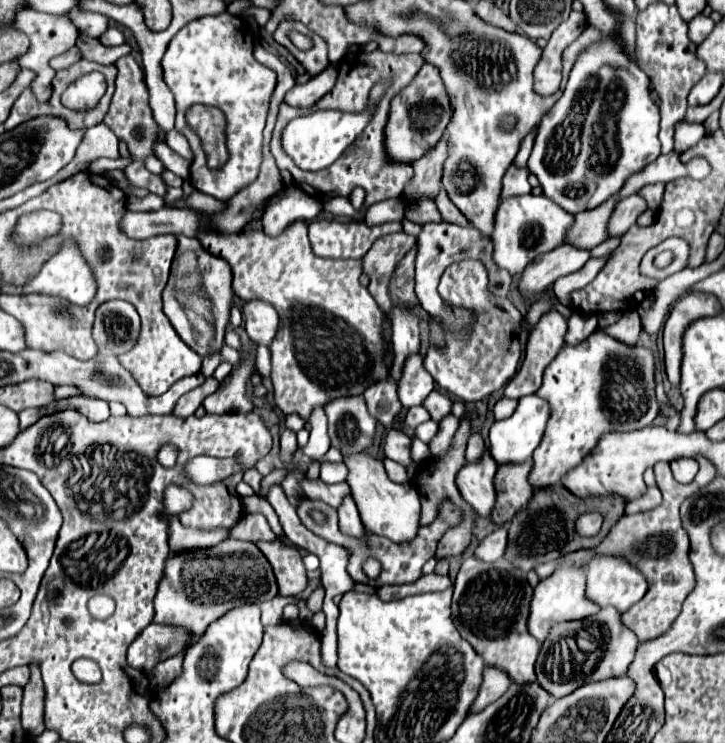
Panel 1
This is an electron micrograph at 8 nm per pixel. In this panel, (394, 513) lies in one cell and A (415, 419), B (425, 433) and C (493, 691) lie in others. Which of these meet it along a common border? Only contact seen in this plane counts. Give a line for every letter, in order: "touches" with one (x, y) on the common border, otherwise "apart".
A: apart
B: apart
C: apart

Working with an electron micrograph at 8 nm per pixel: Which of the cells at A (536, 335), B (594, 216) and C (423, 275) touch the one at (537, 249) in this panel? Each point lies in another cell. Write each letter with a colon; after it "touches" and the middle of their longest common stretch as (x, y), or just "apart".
A: apart
B: touches (569, 229)
C: touches (497, 264)

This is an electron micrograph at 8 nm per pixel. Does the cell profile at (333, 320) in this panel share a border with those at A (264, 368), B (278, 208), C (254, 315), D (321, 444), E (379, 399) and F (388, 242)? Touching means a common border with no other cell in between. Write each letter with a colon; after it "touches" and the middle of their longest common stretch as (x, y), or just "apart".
A: touches (271, 360)
B: touches (283, 229)
C: touches (275, 310)
D: touches (313, 411)
E: touches (374, 384)
F: touches (375, 301)

